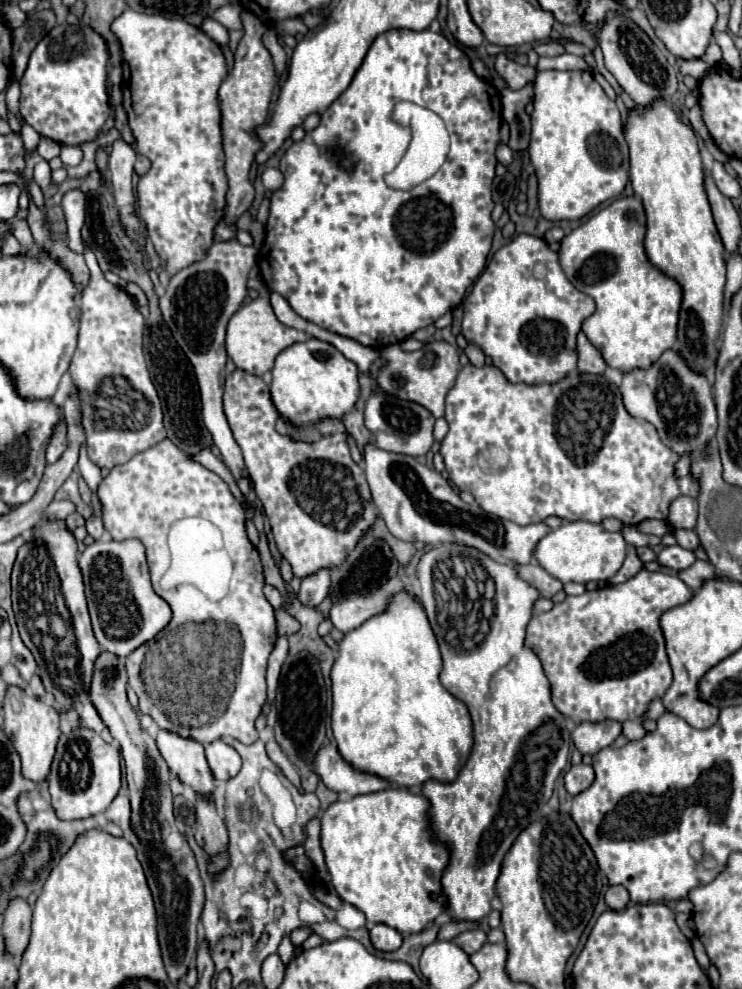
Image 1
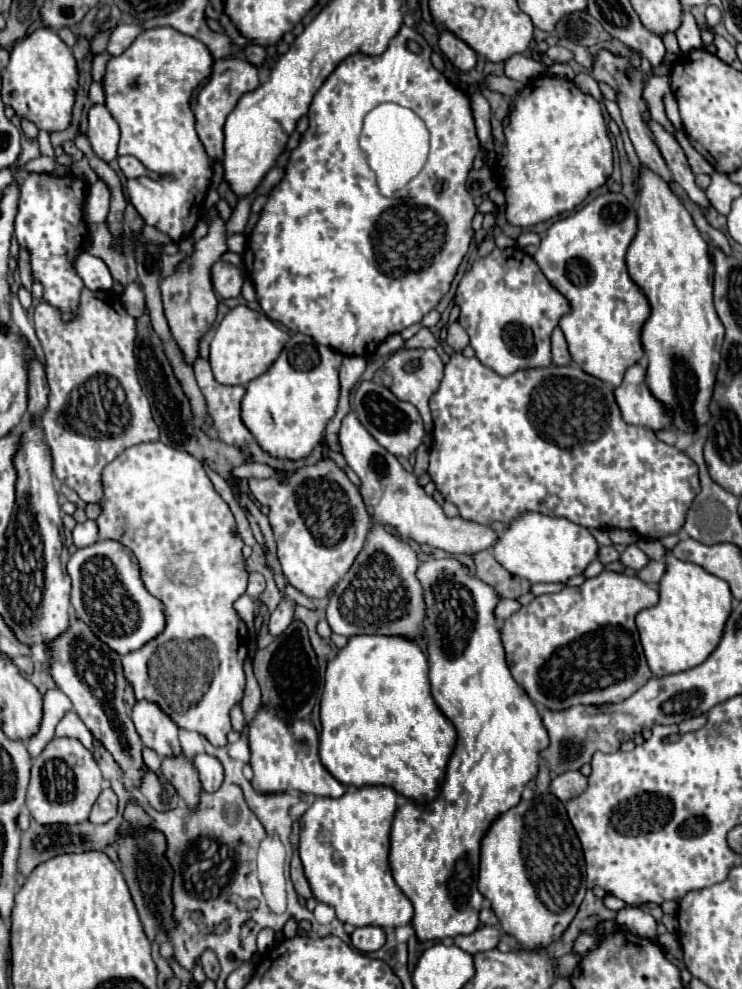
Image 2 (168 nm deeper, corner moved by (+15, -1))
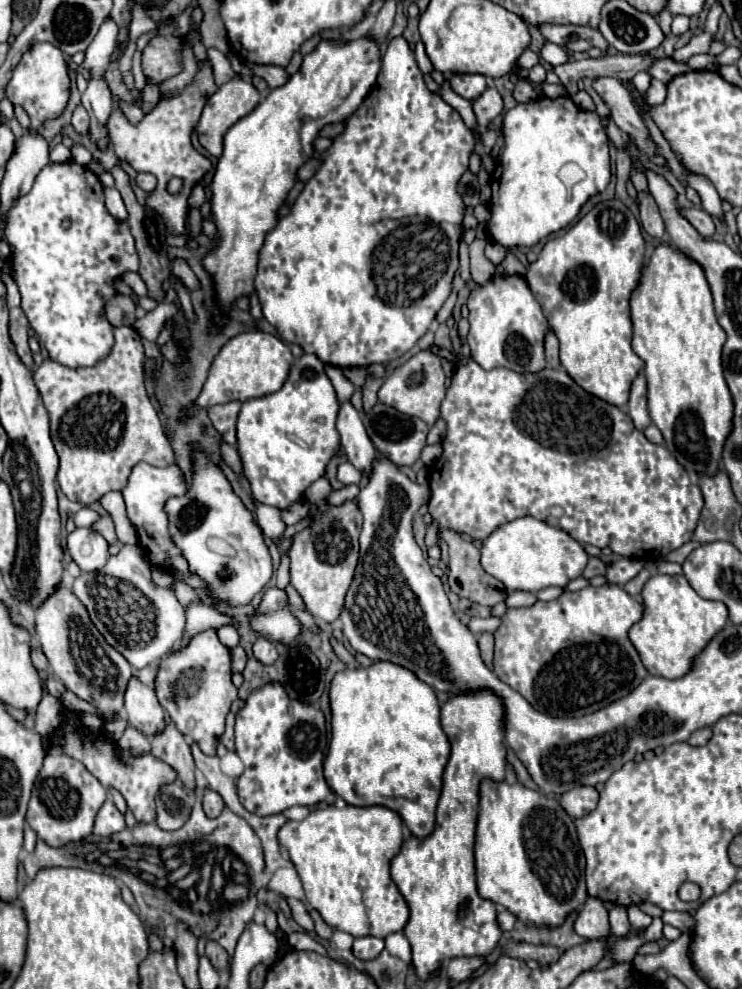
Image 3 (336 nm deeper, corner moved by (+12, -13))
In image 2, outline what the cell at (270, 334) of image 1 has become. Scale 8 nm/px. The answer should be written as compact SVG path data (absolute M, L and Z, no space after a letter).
M239 304L227 312L227 316L221 320L221 324L215 328L213 340L211 340L211 368L219 384L249 384L253 378L261 376L273 360L279 356L283 346L287 344L289 334L273 324L263 312L251 310L245 304Z

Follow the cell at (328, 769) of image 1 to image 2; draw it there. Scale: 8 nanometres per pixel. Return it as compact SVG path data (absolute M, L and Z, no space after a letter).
M259 710L253 722L249 724L249 748L251 748L251 768L253 768L253 786L259 792L285 792L289 788L315 794L339 798L347 792L347 786L335 780L319 760L317 752L317 732L311 722L293 722L287 726L277 720L271 710Z

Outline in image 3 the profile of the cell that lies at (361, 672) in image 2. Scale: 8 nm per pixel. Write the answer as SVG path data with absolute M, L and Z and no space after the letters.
M376 662L370 668L338 672L330 686L330 708L332 742L324 760L324 778L330 790L352 806L386 806L400 814L412 836L430 836L442 790L442 772L450 756L450 742L440 726L440 704L434 690L402 666Z

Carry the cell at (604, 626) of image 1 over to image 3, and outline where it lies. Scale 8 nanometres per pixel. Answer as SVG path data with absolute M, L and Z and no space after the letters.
M586 586L578 592L564 592L556 600L536 602L528 608L508 608L494 632L494 672L512 690L520 692L534 710L548 716L586 716L616 698L634 690L644 678L646 668L636 648L628 640L628 630L642 618L642 604L632 600L620 586Z

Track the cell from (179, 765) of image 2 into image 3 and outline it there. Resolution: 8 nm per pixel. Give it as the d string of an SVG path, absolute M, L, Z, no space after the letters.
M168 720L164 730L152 736L150 746L152 754L156 754L156 758L164 758L164 762L168 762L178 772L178 778L190 790L194 790L196 780L194 780L194 760L190 754L190 740L174 726L174 722Z

